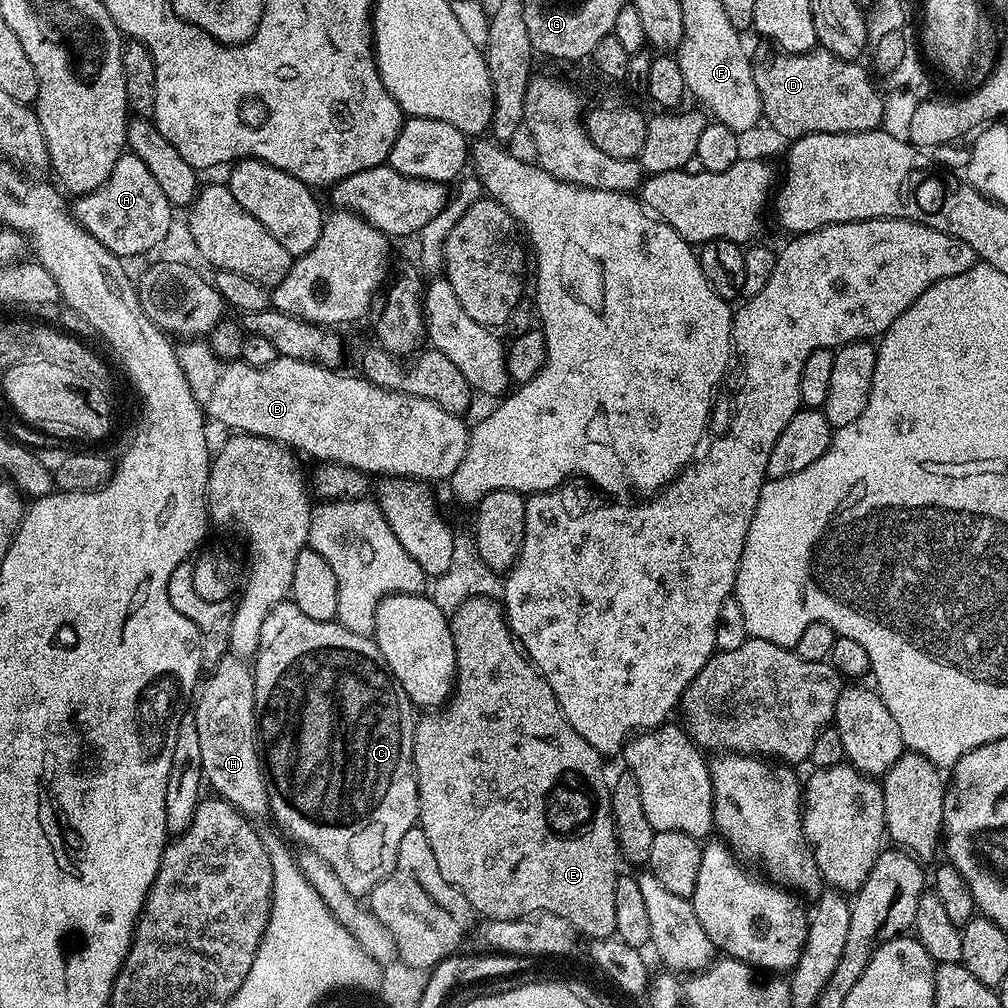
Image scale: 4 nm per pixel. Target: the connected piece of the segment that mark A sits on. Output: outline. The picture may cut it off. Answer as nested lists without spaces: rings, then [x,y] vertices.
[[[125,151],[101,188],[75,197],[74,215],[86,231],[106,246],[106,250],[115,256],[129,258],[140,256],[151,248],[160,248],[174,219],[174,209],[166,194],[162,194],[158,182],[154,182],[154,174],[146,170],[146,162],[133,152]]]

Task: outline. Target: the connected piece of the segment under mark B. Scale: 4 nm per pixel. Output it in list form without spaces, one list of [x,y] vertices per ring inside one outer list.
[[[192,338],[189,339],[187,342],[181,343],[184,344],[180,347],[175,349],[176,351],[176,358],[180,363],[182,370],[186,376],[186,382],[190,384],[190,390],[194,394],[194,398],[199,402],[201,410],[203,410],[205,417],[209,421],[217,420],[218,423],[221,424],[224,428],[232,428],[228,429],[231,430],[233,433],[236,434],[247,434],[250,436],[265,436],[268,440],[275,440],[278,444],[283,444],[287,446],[289,449],[297,450],[296,448],[301,448],[302,451],[305,452],[308,456],[313,456],[313,461],[316,462],[331,462],[334,464],[345,464],[346,466],[350,466],[351,468],[357,468],[359,472],[363,472],[365,474],[373,474],[372,472],[384,472],[380,474],[385,474],[387,477],[389,476],[407,476],[413,480],[418,480],[421,482],[433,482],[432,480],[444,480],[447,481],[451,476],[454,474],[454,470],[458,470],[458,462],[462,462],[462,458],[466,454],[466,450],[468,449],[468,438],[470,435],[470,428],[469,425],[464,425],[459,415],[454,412],[447,412],[446,410],[442,410],[442,406],[438,406],[434,402],[430,402],[426,398],[418,398],[417,396],[411,396],[410,394],[406,394],[405,392],[395,392],[394,390],[386,390],[382,386],[374,386],[370,381],[364,379],[363,375],[355,374],[356,376],[347,376],[344,372],[336,372],[340,371],[337,370],[335,367],[332,366],[325,366],[323,364],[313,364],[311,360],[299,360],[298,358],[286,358],[285,356],[277,356],[274,362],[270,362],[270,366],[262,366],[259,368],[258,366],[250,366],[249,364],[244,363],[243,360],[223,360],[222,358],[218,358],[212,352],[212,348],[205,342],[203,339],[200,338]]]

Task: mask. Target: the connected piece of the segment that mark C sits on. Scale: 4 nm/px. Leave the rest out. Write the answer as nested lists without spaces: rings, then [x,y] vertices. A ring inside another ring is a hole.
[[[291,602],[276,604],[270,610],[270,614],[266,614],[266,622],[262,622],[260,644],[256,647],[256,655],[254,657],[254,694],[256,695],[256,746],[260,750],[260,763],[264,773],[266,794],[268,795],[268,810],[271,819],[276,819],[277,826],[280,827],[294,843],[301,844],[299,846],[301,849],[314,853],[327,868],[332,870],[338,878],[338,882],[349,894],[357,898],[367,897],[369,893],[371,893],[372,888],[378,886],[378,882],[382,882],[388,877],[390,870],[394,870],[394,862],[398,858],[398,846],[402,846],[402,837],[405,836],[406,830],[417,827],[420,818],[418,782],[416,781],[416,771],[414,770],[414,762],[412,761],[412,747],[414,746],[414,734],[412,732],[416,729],[417,721],[417,717],[415,715],[412,716],[412,712],[414,713],[412,699],[408,697],[404,687],[392,677],[392,672],[388,668],[386,658],[382,658],[382,654],[378,650],[376,641],[372,636],[354,634],[350,630],[343,628],[339,622],[314,622],[314,618],[306,618],[306,614],[302,614],[302,610],[298,610],[298,606]]]

